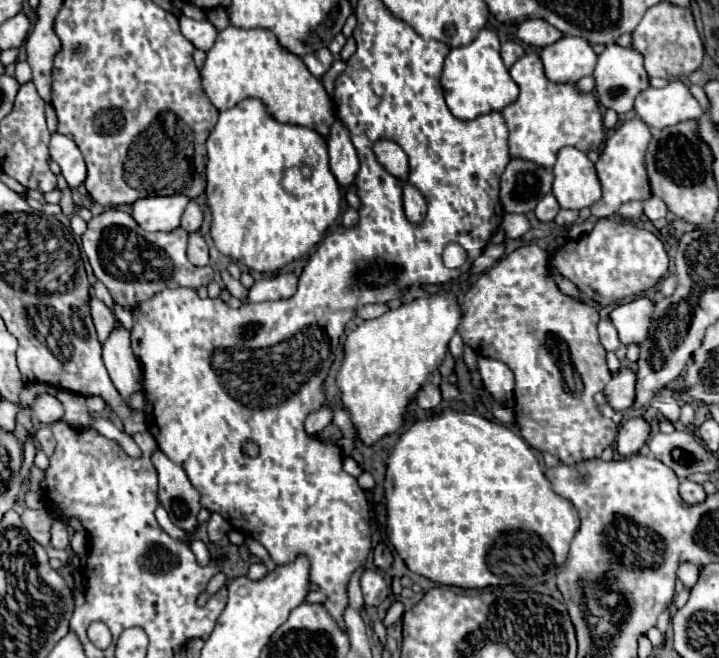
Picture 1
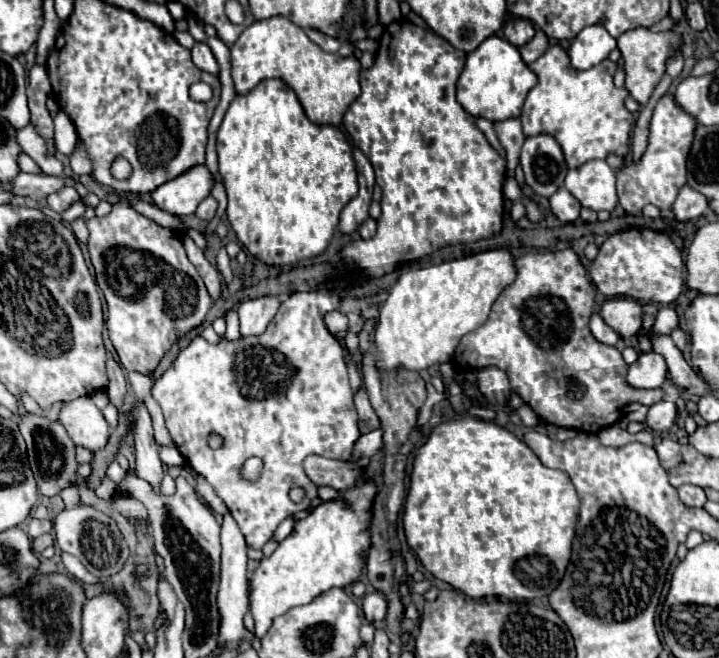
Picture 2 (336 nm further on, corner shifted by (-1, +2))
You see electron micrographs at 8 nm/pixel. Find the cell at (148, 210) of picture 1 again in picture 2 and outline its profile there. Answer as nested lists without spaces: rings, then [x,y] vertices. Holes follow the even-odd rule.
[[[206,165],[190,167],[190,171],[184,171],[178,175],[178,179],[166,181],[162,187],[158,187],[152,193],[152,199],[156,207],[160,207],[166,213],[172,215],[192,215],[212,191],[214,177],[208,171]]]

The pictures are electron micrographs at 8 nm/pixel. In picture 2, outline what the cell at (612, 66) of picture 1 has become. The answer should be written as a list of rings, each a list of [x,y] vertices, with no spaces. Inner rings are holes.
[[[638,27],[638,29],[626,31],[624,35],[618,37],[618,49],[622,53],[624,69],[626,69],[626,89],[630,91],[634,101],[638,101],[640,105],[648,103],[654,87],[666,73],[666,61],[670,57],[678,55],[682,51],[682,45],[684,45],[682,35],[672,29],[656,33],[656,31],[650,31],[648,27]]]

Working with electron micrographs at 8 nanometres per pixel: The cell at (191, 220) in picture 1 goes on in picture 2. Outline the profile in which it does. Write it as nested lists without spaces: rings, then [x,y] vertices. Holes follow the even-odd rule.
[[[210,195],[210,197],[206,197],[206,199],[198,205],[196,217],[202,219],[202,221],[212,221],[214,215],[216,215],[216,209],[218,209],[218,201]]]

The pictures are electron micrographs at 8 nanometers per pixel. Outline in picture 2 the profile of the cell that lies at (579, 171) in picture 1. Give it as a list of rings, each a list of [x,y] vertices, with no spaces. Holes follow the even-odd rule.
[[[594,159],[578,169],[570,169],[566,175],[566,189],[582,203],[582,207],[594,211],[612,211],[618,205],[616,173],[604,159]]]

